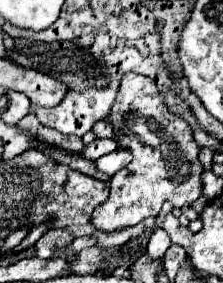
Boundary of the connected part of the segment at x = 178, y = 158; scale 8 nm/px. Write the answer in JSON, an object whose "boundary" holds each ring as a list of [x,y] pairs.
{"boundary":[[[127,72],[121,78],[115,104],[105,122],[113,126],[113,140],[117,146],[129,150],[133,160],[111,178],[111,194],[107,202],[93,210],[91,224],[97,230],[117,232],[135,226],[149,216],[157,216],[163,202],[183,208],[201,196],[203,166],[197,160],[199,146],[193,140],[189,124],[167,110],[151,78]]]}

